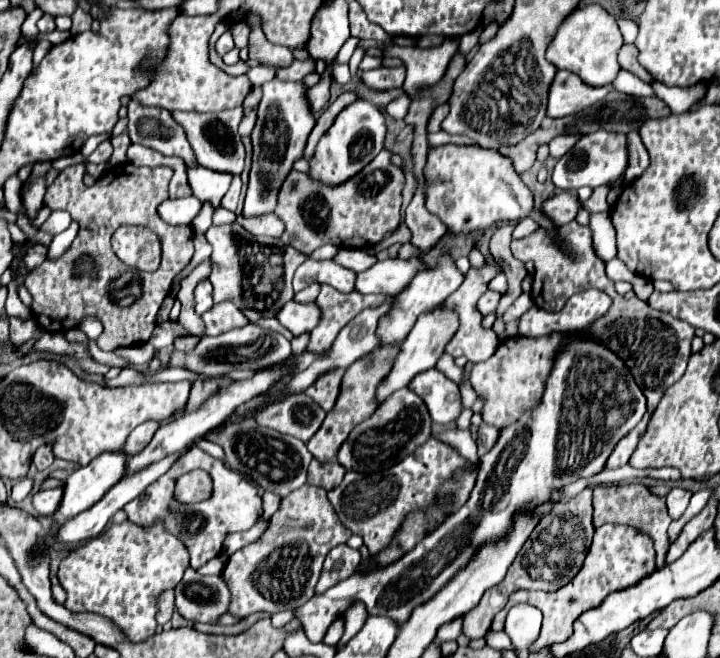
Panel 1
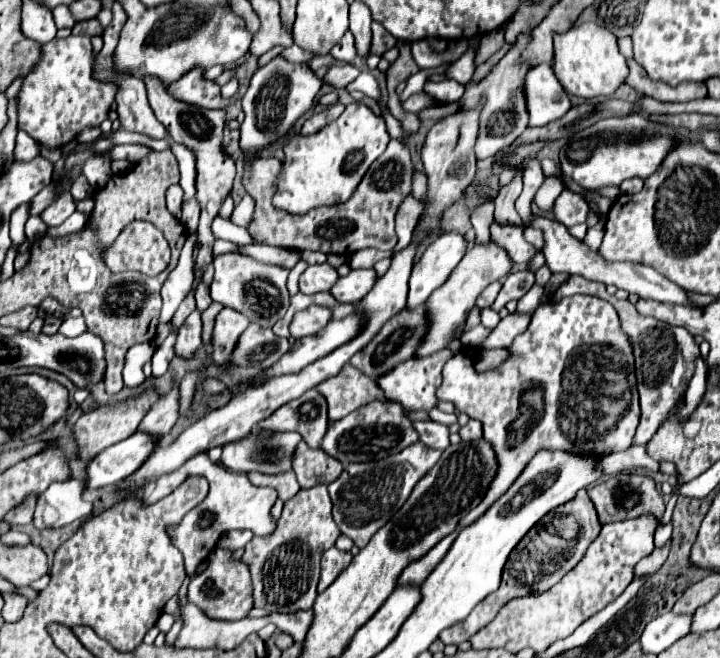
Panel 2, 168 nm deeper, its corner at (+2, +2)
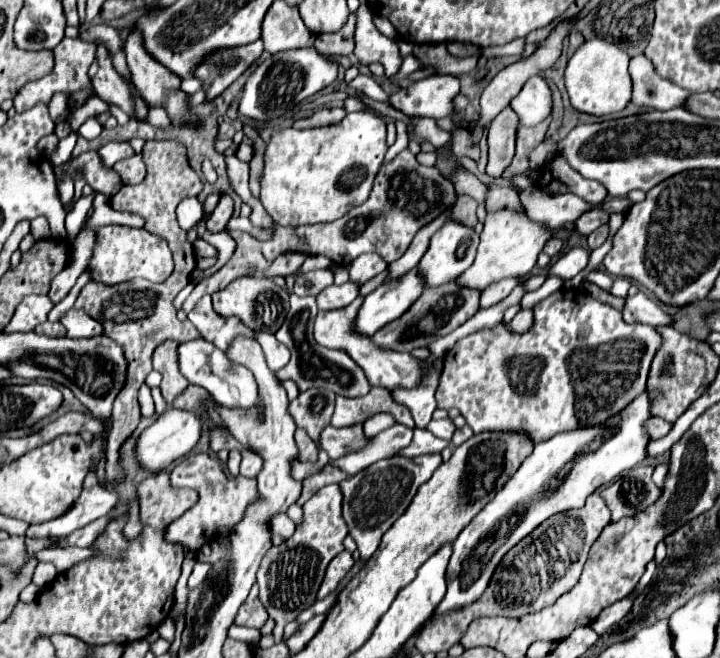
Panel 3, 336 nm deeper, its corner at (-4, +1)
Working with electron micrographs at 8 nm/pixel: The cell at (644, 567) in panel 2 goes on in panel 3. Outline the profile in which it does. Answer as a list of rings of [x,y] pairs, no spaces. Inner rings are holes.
[[[626,597],[626,599],[618,601],[618,603],[610,605],[590,627],[592,627],[598,635],[602,635],[602,633],[606,633],[614,623],[618,623],[618,621],[630,611],[630,607],[632,607],[632,601]]]

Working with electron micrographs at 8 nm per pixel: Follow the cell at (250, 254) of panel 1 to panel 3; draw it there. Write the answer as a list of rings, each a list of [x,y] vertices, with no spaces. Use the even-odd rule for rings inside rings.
[[[242,277],[242,279],[232,281],[226,289],[214,293],[212,301],[214,301],[214,311],[220,317],[234,315],[252,331],[268,331],[268,333],[276,333],[280,329],[280,325],[284,323],[286,313],[290,309],[288,293],[282,287],[274,285],[274,281],[254,279],[254,277]]]

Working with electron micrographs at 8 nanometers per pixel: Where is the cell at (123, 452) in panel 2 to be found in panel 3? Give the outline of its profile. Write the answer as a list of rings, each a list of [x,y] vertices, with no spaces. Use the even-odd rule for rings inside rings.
[[[168,409],[138,439],[136,455],[138,455],[140,467],[144,471],[162,471],[162,469],[166,469],[172,461],[188,455],[194,449],[194,445],[200,439],[200,431],[202,431],[202,423],[200,423],[200,419],[194,411]]]

